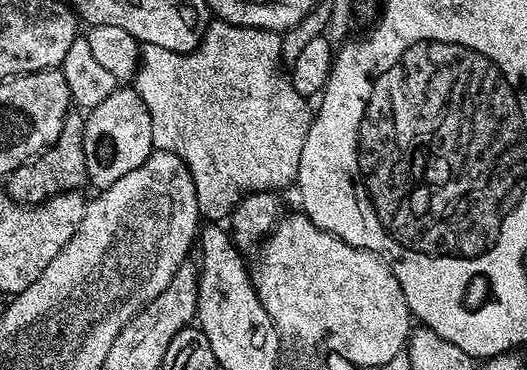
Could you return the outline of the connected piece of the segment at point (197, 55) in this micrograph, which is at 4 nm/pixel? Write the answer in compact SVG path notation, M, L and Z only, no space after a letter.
M218 18L210 21L203 42L192 52L174 52L161 46L144 44L141 48L139 71L135 73L133 87L138 92L141 102L145 102L145 110L149 110L149 118L153 122L153 142L160 152L177 154L191 171L193 186L199 203L199 214L207 222L223 222L230 217L240 199L252 192L265 192L287 188L296 183L299 178L299 163L301 162L301 146L305 146L305 138L309 134L309 126L313 119L313 108L309 105L308 97L297 94L293 90L288 73L285 71L285 57L281 50L282 35L271 32L268 28L246 28L230 24Z

